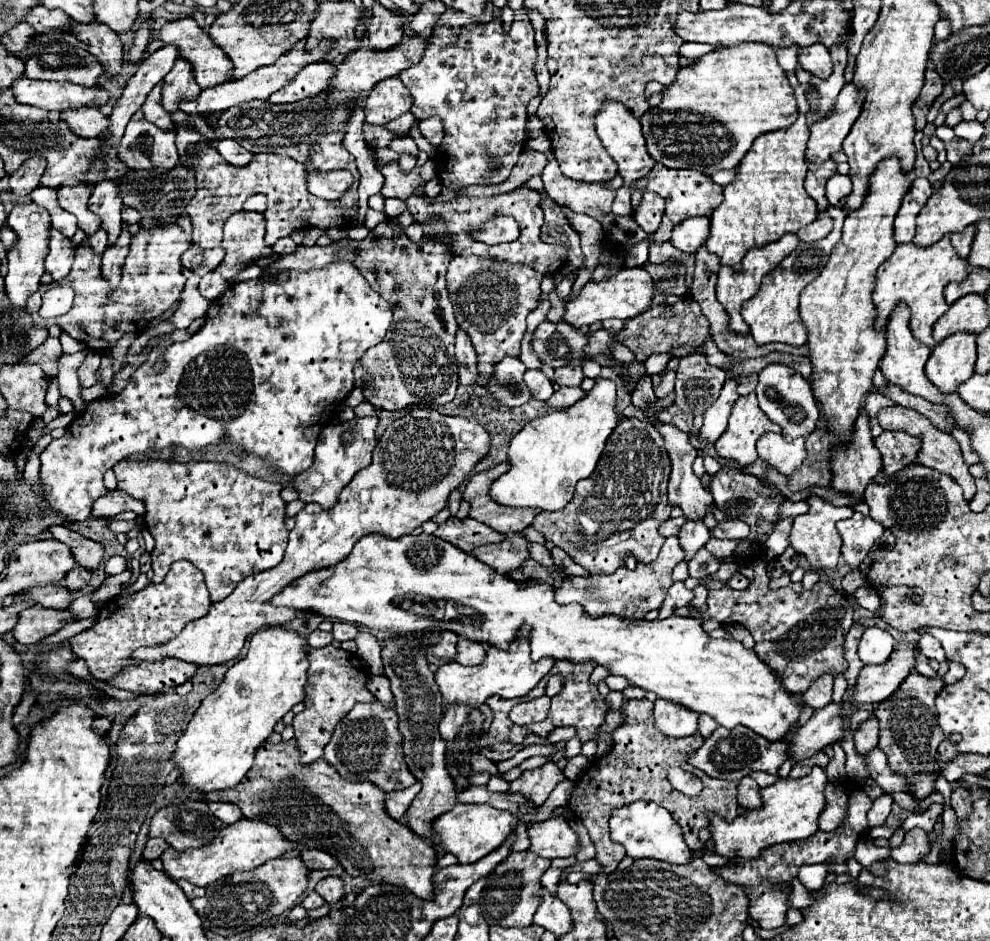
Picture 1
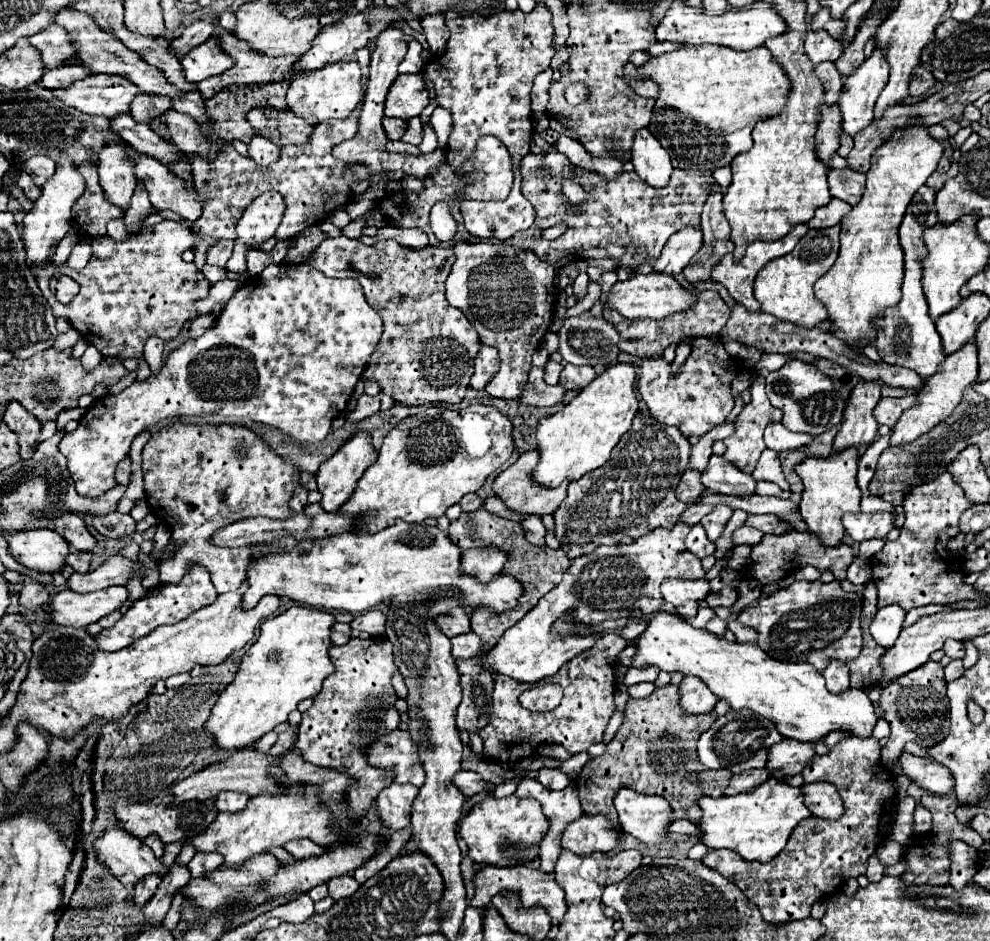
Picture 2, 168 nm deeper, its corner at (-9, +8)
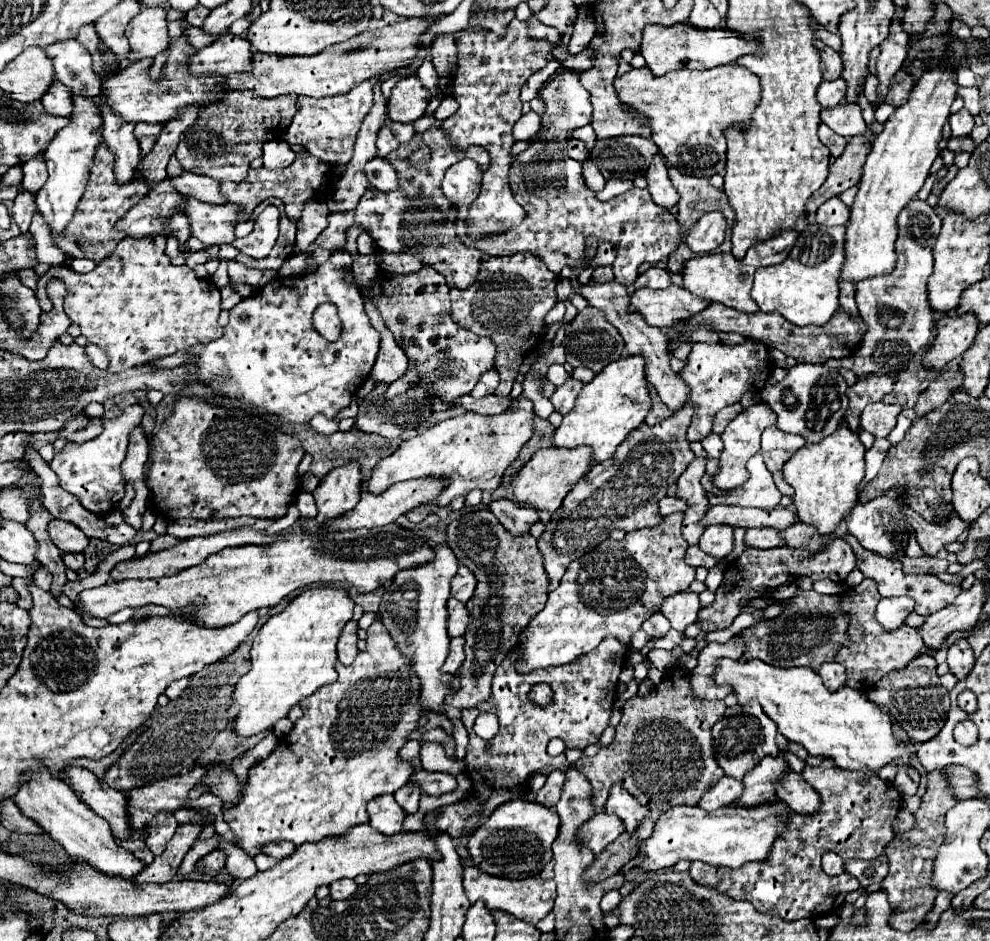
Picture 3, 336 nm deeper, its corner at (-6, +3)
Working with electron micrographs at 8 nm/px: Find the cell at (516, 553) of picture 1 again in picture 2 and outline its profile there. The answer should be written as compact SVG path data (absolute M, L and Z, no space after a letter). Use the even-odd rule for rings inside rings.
M477 548L477 550L461 552L463 574L471 574L481 582L489 582L495 574L499 574L505 562L507 562L507 554L493 548Z

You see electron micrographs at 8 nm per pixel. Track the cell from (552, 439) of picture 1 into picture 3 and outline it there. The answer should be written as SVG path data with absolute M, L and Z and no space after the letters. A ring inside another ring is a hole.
M640 355L618 359L582 387L574 409L564 415L562 425L554 431L552 443L554 447L566 449L588 445L592 447L592 465L602 463L610 459L628 433L644 421L650 403L652 399L648 395L648 383L644 375L644 359L640 359Z

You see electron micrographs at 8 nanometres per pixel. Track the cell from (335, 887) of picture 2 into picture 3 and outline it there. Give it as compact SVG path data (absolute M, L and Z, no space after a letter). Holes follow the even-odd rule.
M340 879L330 883L330 897L332 899L348 899L356 891L356 883L352 879Z

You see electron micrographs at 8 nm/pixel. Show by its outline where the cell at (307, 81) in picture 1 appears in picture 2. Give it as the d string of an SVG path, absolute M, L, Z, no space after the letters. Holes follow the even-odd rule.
M335 62L335 64L327 64L319 70L313 70L309 74L305 74L303 78L295 78L291 80L289 92L287 92L287 102L289 108L305 118L307 124L315 126L321 120L327 118L349 118L351 112L363 102L365 90L363 90L363 72L359 68L357 62Z

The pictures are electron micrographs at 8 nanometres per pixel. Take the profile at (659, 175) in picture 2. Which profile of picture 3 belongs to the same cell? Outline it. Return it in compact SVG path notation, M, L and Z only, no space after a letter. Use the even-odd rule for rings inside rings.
M662 155L652 157L652 163L646 169L644 177L648 181L648 191L650 191L656 205L670 209L670 207L674 207L678 203L680 195L676 193L676 189L672 187L670 179L668 179L668 167L666 167Z

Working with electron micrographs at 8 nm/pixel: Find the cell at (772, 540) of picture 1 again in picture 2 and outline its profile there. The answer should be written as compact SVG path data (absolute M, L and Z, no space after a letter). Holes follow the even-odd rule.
M797 530L783 534L783 536L765 534L765 538L759 544L755 544L751 550L751 564L747 568L747 576L757 578L761 584L771 584L771 582L777 582L777 580L789 576L791 572L795 572L801 566L815 566L821 572L823 570L833 572L835 578L841 582L841 580L845 580L847 568L851 566L853 560L855 560L855 554L853 554L851 546L847 546L847 544L823 546L823 542L809 540L809 534L797 532Z

